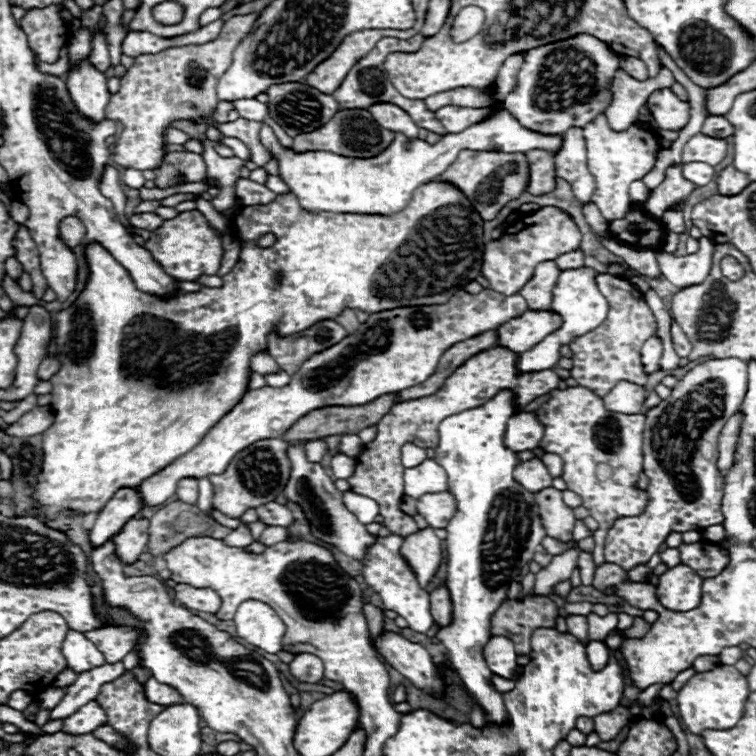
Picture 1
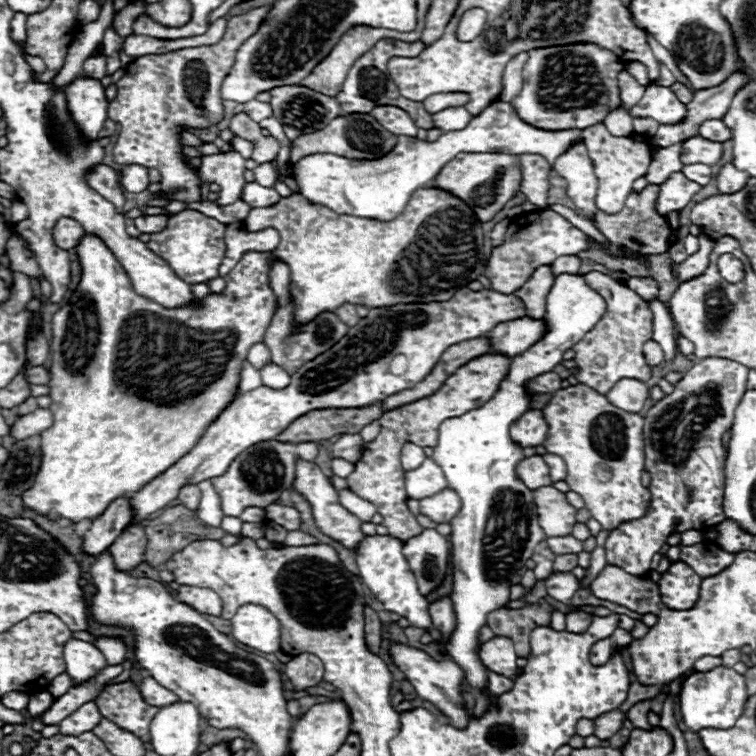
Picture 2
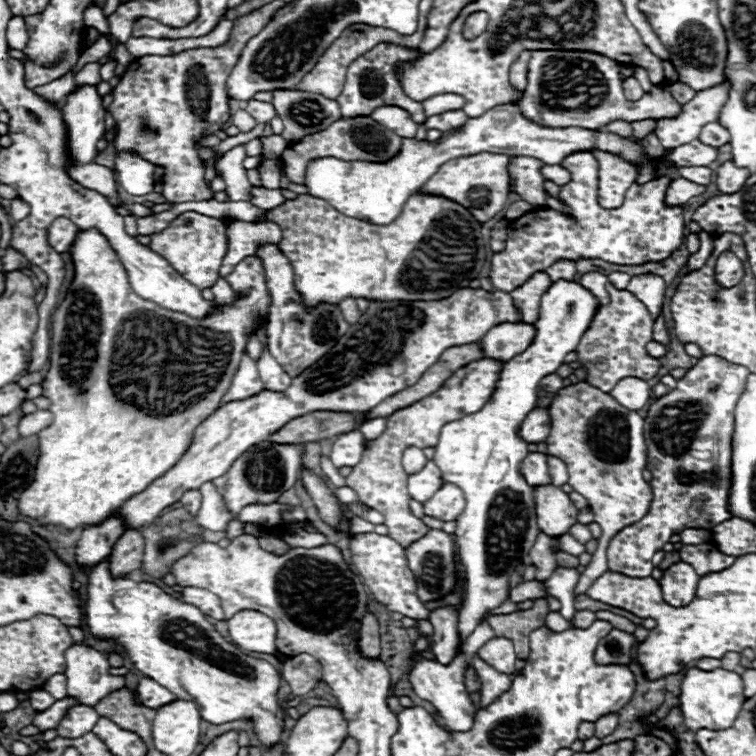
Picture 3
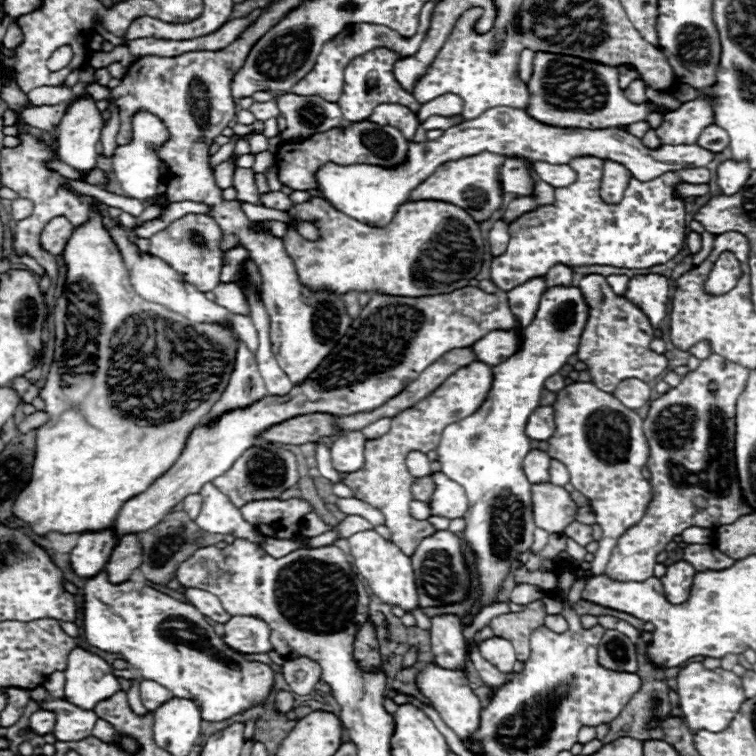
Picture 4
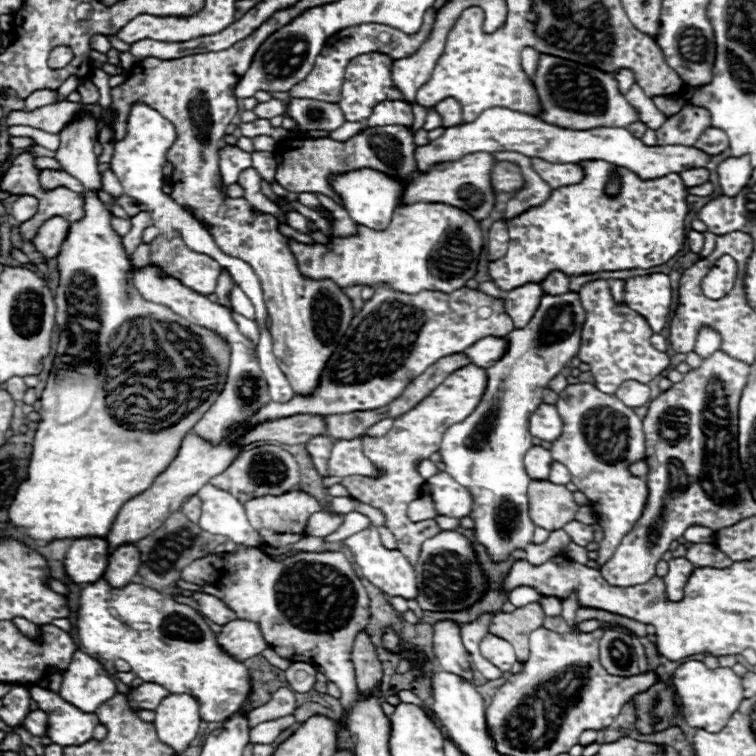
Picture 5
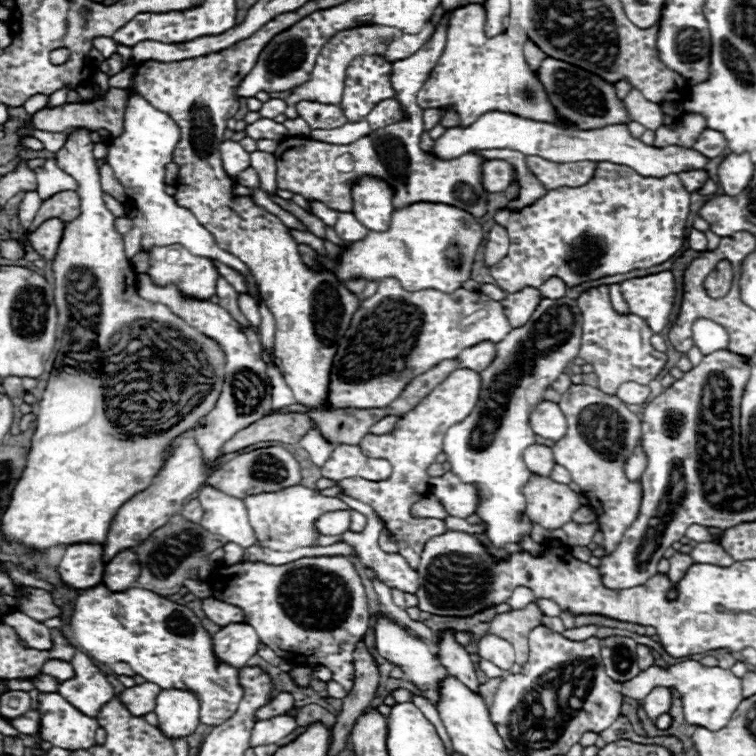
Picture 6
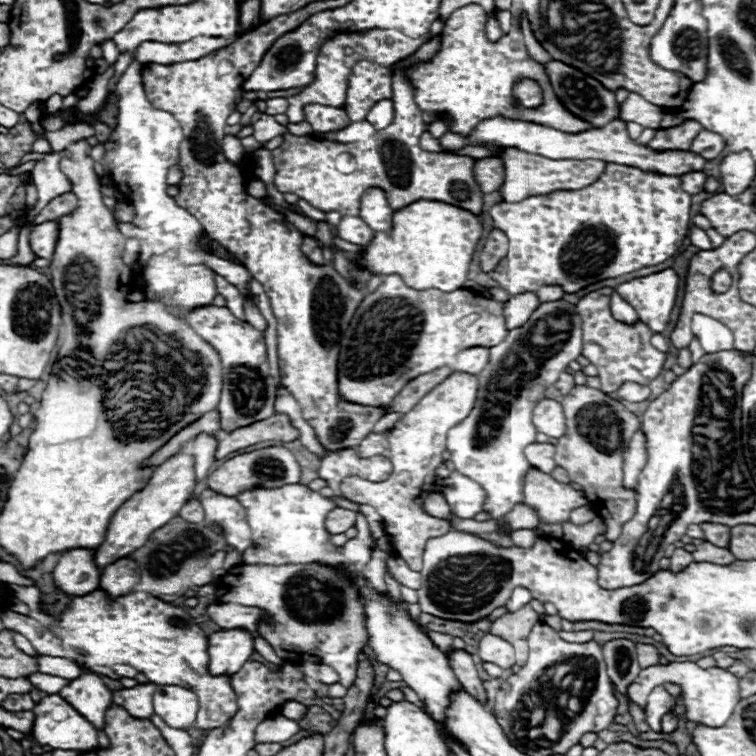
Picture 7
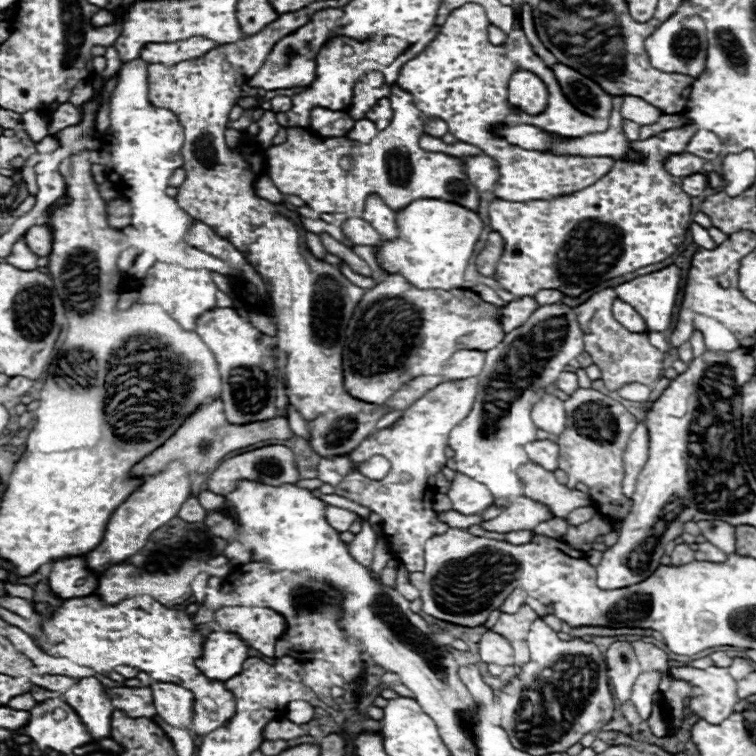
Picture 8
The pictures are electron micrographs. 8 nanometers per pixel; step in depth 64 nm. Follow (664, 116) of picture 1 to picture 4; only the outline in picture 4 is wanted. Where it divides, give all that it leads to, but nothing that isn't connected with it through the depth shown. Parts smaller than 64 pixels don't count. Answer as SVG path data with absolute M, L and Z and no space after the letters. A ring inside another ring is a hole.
M536 52L532 62L532 76L528 82L530 100L526 112L542 124L560 126L560 128L612 128L612 126L628 126L640 120L646 120L650 112L666 114L668 110L656 106L654 102L632 104L626 100L624 90L618 86L618 68L598 64L594 60L584 60L576 56L564 54L546 54Z

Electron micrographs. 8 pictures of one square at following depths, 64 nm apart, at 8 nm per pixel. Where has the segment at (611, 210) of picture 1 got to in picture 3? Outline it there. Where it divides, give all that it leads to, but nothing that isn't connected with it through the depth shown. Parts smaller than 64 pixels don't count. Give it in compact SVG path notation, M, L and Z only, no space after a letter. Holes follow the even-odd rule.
M592 152L598 160L598 204L602 208L618 208L624 202L624 194L638 176L638 166L614 156L610 152Z

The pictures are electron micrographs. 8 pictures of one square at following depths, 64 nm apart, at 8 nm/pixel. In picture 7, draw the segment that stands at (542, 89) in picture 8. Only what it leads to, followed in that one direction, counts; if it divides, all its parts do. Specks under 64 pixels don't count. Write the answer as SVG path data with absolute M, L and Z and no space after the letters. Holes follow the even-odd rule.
M520 80L520 84L516 84L516 88L514 88L514 98L524 106L540 106L542 92L536 82Z

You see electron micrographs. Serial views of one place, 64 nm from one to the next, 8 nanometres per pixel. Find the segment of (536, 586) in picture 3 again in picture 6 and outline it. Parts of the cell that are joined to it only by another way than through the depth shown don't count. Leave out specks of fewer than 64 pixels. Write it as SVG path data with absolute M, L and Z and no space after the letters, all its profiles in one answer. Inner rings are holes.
M518 586L518 588L512 592L512 596L508 598L508 604L510 604L512 608L524 608L524 606L530 604L530 602L536 602L536 596L534 596L534 592L532 592L530 588L526 588L526 586Z

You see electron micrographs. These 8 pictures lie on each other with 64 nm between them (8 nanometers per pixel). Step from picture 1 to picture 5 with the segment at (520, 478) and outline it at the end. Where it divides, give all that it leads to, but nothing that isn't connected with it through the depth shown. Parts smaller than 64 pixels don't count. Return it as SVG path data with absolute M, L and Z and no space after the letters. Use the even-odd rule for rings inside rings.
M532 446L530 452L526 452L524 456L524 468L532 480L548 480L552 462L554 460L550 456L550 450L540 446Z

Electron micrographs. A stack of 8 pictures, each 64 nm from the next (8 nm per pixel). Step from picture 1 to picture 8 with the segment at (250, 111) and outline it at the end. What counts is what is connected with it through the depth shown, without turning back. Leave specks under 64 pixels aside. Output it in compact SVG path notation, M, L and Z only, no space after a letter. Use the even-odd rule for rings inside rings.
M276 96L270 100L270 104L272 104L270 108L272 112L288 112L292 108L292 100L288 96Z

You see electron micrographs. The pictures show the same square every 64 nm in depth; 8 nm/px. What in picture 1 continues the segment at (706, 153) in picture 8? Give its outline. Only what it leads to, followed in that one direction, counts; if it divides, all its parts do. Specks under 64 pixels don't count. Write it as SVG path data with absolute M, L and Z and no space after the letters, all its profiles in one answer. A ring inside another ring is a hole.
M708 116L702 126L702 132L710 134L714 138L728 138L734 134L734 128L726 120L726 116Z

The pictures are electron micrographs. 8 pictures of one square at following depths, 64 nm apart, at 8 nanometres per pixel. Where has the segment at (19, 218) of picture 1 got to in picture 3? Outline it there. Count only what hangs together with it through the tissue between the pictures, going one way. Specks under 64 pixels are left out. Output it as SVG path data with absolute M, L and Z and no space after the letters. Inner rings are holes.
M16 198L16 200L12 200L12 206L10 206L10 216L18 222L18 220L22 220L22 218L26 218L30 214L30 206L24 202L24 200L20 200L20 198Z

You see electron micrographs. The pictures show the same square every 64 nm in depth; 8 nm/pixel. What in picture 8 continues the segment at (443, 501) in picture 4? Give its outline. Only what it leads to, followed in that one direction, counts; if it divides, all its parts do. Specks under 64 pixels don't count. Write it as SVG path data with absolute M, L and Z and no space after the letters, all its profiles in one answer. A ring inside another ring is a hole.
M456 474L454 480L450 482L448 498L452 502L452 508L464 516L480 514L492 504L492 496L488 488L462 474Z

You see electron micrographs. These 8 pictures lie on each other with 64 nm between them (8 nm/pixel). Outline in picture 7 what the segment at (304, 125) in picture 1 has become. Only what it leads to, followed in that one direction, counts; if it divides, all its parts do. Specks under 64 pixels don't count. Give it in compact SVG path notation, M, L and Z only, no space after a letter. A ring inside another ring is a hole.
M306 104L304 116L314 132L332 132L350 124L342 108L330 108L322 104Z

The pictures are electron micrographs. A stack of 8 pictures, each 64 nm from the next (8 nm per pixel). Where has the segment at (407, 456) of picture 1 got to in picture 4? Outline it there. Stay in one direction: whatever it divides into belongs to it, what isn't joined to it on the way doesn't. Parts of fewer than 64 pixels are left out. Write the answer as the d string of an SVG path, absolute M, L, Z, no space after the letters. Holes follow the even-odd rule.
M410 452L406 458L406 466L408 466L408 472L416 478L426 476L430 472L430 460L422 452Z

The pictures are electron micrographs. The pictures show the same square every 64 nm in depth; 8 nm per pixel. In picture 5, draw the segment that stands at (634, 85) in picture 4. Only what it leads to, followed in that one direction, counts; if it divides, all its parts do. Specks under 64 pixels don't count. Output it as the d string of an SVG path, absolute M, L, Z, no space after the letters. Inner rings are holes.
M632 84L632 88L624 96L640 112L640 121L644 122L648 128L657 130L664 124L666 116L658 110L638 84Z

